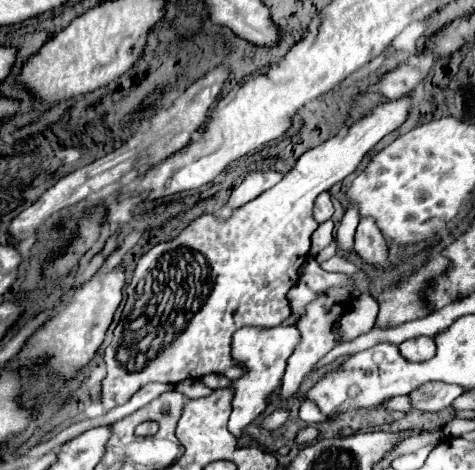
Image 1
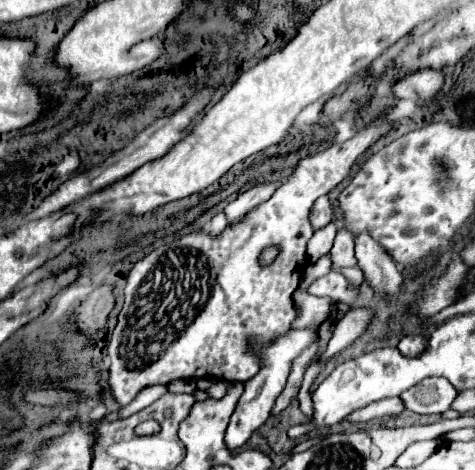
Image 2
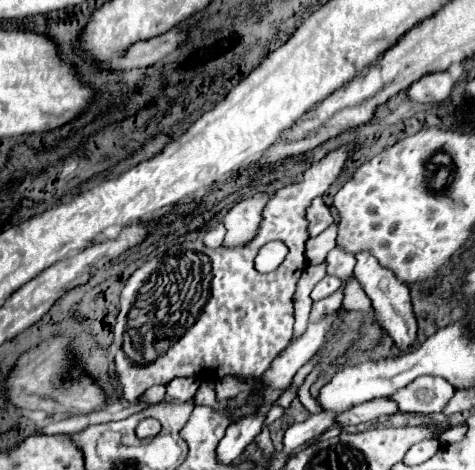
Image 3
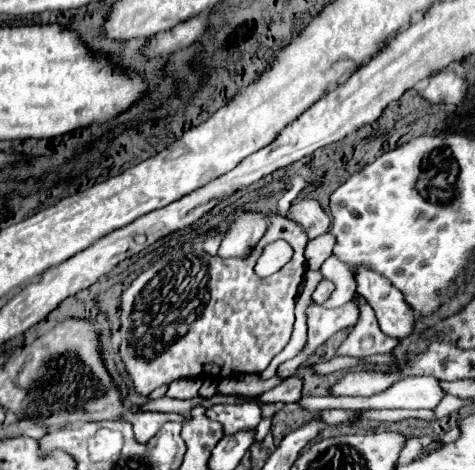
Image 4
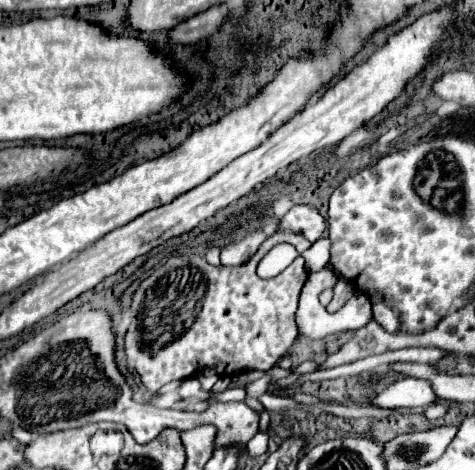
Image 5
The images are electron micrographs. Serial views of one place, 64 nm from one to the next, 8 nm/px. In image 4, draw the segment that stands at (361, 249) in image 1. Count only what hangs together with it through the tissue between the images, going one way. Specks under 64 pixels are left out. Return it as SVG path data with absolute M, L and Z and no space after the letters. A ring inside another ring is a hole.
M358 266L354 270L358 292L374 308L380 328L396 340L404 340L416 326L414 312L404 294L392 286L392 282L372 270L370 266Z

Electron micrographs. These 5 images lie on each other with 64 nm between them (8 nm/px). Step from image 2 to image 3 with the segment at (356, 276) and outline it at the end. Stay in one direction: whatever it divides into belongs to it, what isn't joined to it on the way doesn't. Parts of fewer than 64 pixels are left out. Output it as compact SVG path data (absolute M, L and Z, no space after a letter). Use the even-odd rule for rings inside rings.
M352 274L350 282L346 284L344 288L344 302L342 302L344 308L348 310L360 310L364 314L368 314L372 310L372 304L370 304L370 298L362 292L362 286L360 282L356 280L356 276Z

